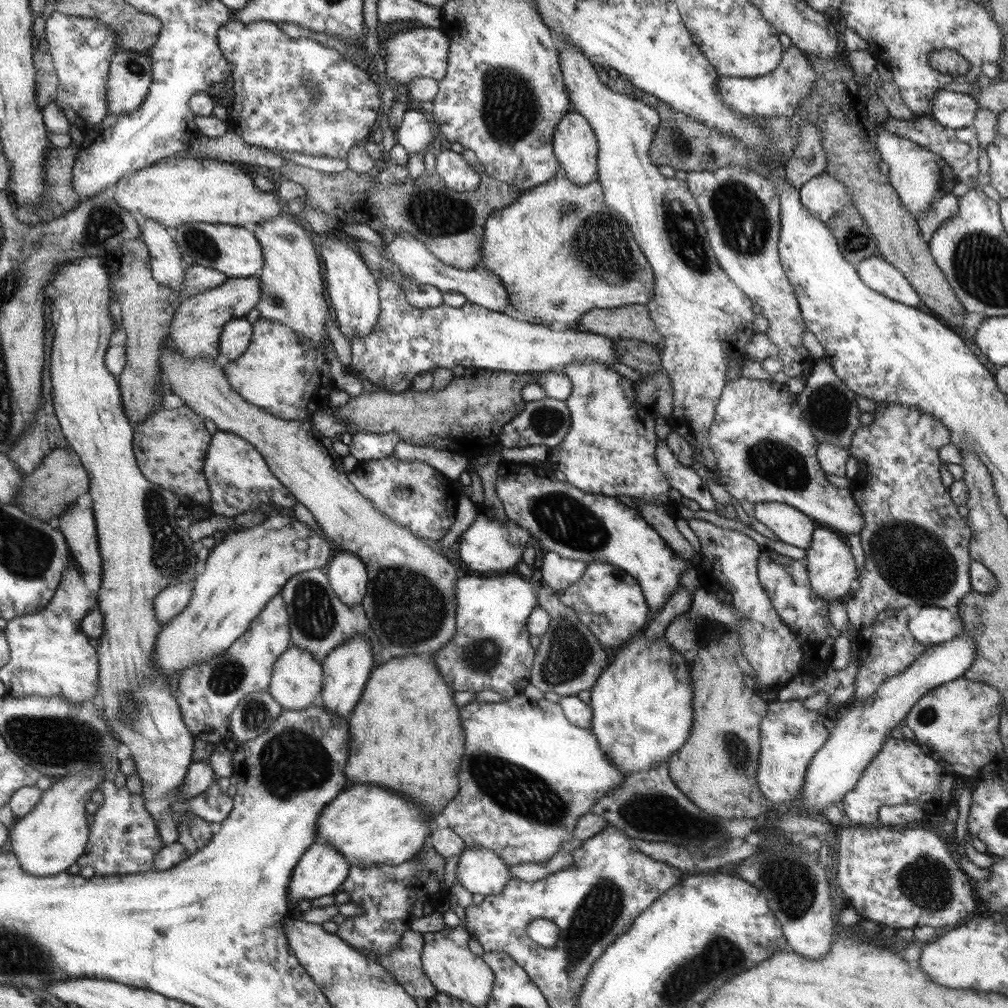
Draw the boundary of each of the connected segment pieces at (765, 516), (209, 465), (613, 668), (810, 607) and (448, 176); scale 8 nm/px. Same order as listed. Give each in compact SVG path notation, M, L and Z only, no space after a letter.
M768 501L755 503L755 505L756 516L754 519L768 526L780 541L804 550L810 548L816 521L786 504Z
M218 430L212 436L208 454L205 456L204 473L209 483L209 491L212 492L212 504L208 507L212 515L234 518L248 511L261 509L262 504L267 507L292 512L297 503L296 497L274 476L268 462L262 453L258 452L250 442L234 435L232 432Z
M641 631L634 636L633 642L622 647L590 689L593 712L591 731L596 735L605 757L620 772L630 775L656 768L686 742L693 721L693 690L691 665L686 654L674 651L664 636L658 640L648 640Z
M764 548L757 560L757 573L759 581L762 583L762 588L770 597L774 610L778 613L781 622L784 623L796 637L796 642L802 648L802 657L800 671L801 674L807 674L813 668L824 668L830 666L830 661L833 654L833 644L836 638L841 633L830 620L828 616L829 600L818 596L811 588L809 576L804 561L795 560L788 556L780 556L772 549Z
M452 149L436 151L436 175L444 181L446 188L460 193L473 191L480 182L477 174L458 152Z

